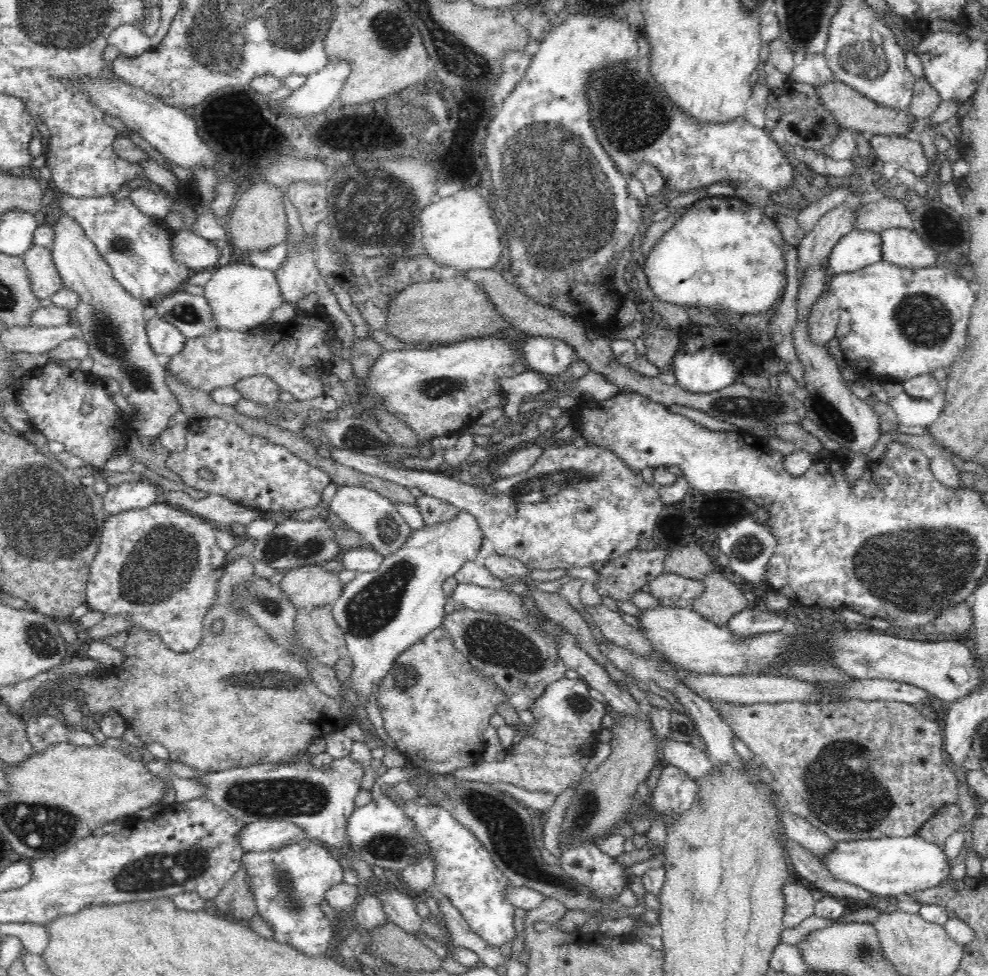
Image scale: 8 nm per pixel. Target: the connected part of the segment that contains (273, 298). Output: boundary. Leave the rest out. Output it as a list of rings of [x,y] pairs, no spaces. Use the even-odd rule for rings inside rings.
[[[232,262],[221,266],[203,286],[203,297],[211,310],[211,323],[217,330],[248,332],[264,326],[278,306],[282,306],[280,287],[275,271],[252,264]]]

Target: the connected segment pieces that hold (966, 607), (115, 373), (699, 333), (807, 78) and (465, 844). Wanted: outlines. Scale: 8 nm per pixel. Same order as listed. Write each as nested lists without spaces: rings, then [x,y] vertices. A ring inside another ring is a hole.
[[[962,601],[942,610],[940,616],[933,620],[931,628],[963,639],[964,632],[972,626],[972,615],[969,601]]]
[[[52,212],[52,228],[54,229],[54,242],[52,243],[51,255],[56,265],[58,274],[63,282],[64,288],[69,288],[78,294],[79,301],[72,310],[72,322],[80,327],[81,339],[85,342],[90,351],[90,358],[93,358],[92,374],[105,378],[110,376],[119,383],[119,390],[132,409],[136,411],[131,426],[134,435],[149,440],[159,440],[162,431],[169,428],[172,416],[181,416],[181,406],[178,399],[166,384],[166,366],[162,359],[152,350],[147,337],[147,321],[144,318],[145,303],[142,299],[134,298],[114,278],[114,273],[104,257],[98,252],[96,245],[85,235],[83,228],[64,212]]]
[[[781,298],[768,312],[762,314],[739,314],[728,310],[712,312],[720,321],[730,323],[736,331],[732,329],[726,331],[692,322],[688,329],[681,332],[681,342],[671,362],[672,372],[677,378],[676,383],[691,394],[709,394],[740,382],[743,375],[734,365],[733,356],[747,361],[753,372],[761,372],[762,367],[775,357],[775,348],[767,328],[780,303]]]
[[[806,54],[806,58],[802,60],[802,63],[796,65],[790,74],[787,74],[787,78],[816,86],[834,80],[836,76],[828,67],[823,54]]]
[[[423,805],[413,808],[411,816],[419,833],[429,842],[429,846],[432,846],[431,852],[435,856],[434,888],[450,899],[450,903],[461,913],[471,930],[474,930],[474,933],[487,944],[500,948],[505,943],[512,942],[515,936],[513,926],[515,907],[507,898],[511,883],[495,865],[486,847],[482,845],[474,833],[462,826],[462,823],[459,823],[453,815],[440,805]]]

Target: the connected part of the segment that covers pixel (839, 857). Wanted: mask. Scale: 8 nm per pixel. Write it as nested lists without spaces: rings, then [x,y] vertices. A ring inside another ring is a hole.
[[[918,834],[896,838],[835,841],[833,849],[820,859],[821,863],[827,868],[828,873],[834,878],[854,884],[874,895],[885,897],[905,898],[911,893],[916,894],[919,891],[942,885],[942,880],[946,880],[948,876],[951,876],[950,860],[946,858],[943,847],[924,840]]]

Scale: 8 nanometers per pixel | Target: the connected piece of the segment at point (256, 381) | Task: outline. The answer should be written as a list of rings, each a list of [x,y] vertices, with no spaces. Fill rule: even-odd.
[[[266,375],[242,378],[235,384],[236,390],[244,399],[261,405],[273,406],[278,402],[281,388]]]

